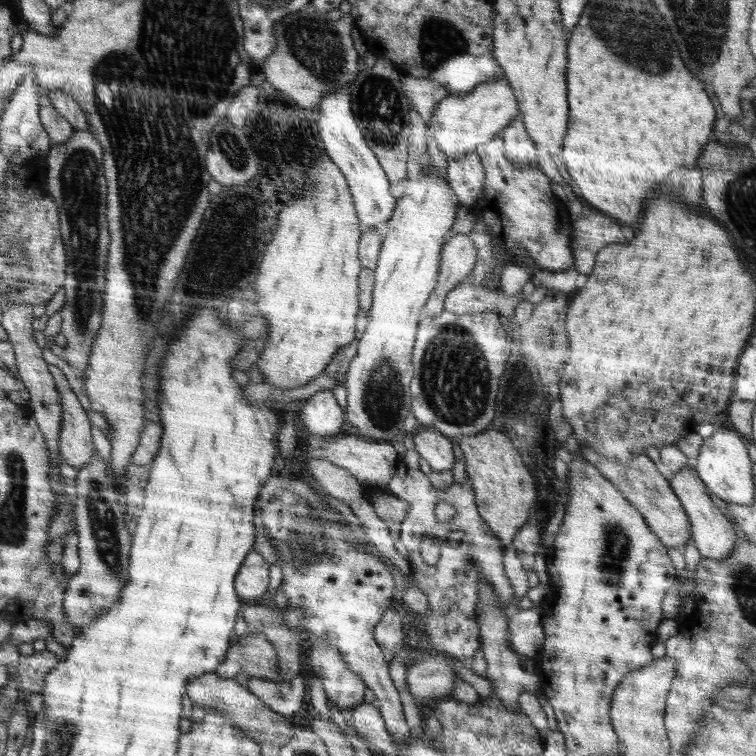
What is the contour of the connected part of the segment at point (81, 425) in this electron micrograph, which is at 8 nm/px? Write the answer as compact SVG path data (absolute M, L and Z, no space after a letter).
M50 365L49 371L53 375L54 383L57 384L61 405L64 407L64 416L61 420L59 455L70 466L79 469L90 462L95 452L92 435L90 435L89 415L71 390L62 369Z

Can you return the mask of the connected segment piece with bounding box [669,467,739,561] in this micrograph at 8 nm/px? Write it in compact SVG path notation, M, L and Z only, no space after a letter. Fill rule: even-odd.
M695 467L681 468L670 478L669 483L688 515L691 538L694 540L702 558L721 561L729 557L736 544L738 544L739 538L736 537L734 525L726 519L724 514L718 509L718 506L712 501L712 498L706 493L706 485L700 480Z

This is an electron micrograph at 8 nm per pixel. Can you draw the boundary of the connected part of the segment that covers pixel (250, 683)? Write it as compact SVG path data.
M299 674L292 680L279 682L250 677L246 680L245 688L253 692L270 710L290 719L302 706L306 683Z

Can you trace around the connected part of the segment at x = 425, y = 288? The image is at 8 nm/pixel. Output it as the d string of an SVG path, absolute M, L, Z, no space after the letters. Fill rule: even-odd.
M434 166L421 170L420 176L406 182L402 198L396 201L393 215L387 220L385 239L381 242L381 250L375 266L375 283L373 286L373 301L368 312L369 321L364 334L360 337L356 356L350 361L344 386L347 391L346 425L347 429L361 434L370 441L395 440L400 432L403 421L411 412L411 396L409 394L411 380L414 374L412 362L413 346L420 320L423 317L424 306L430 293L436 288L440 251L445 244L445 237L450 232L457 209L459 198L444 178L438 176Z

